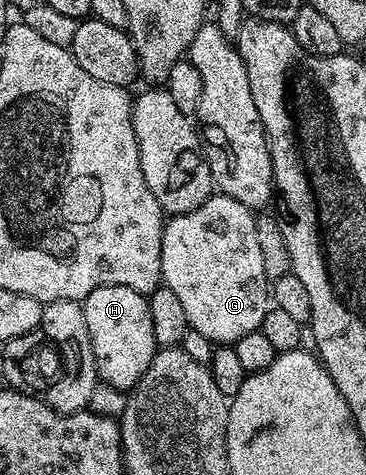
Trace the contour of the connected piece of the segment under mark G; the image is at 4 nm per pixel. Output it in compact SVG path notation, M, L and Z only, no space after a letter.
M212 195L192 213L176 213L163 226L160 239L159 271L162 284L181 303L190 328L212 343L234 343L241 335L256 332L269 308L269 278L263 274L261 243L257 243L256 214L237 199Z

